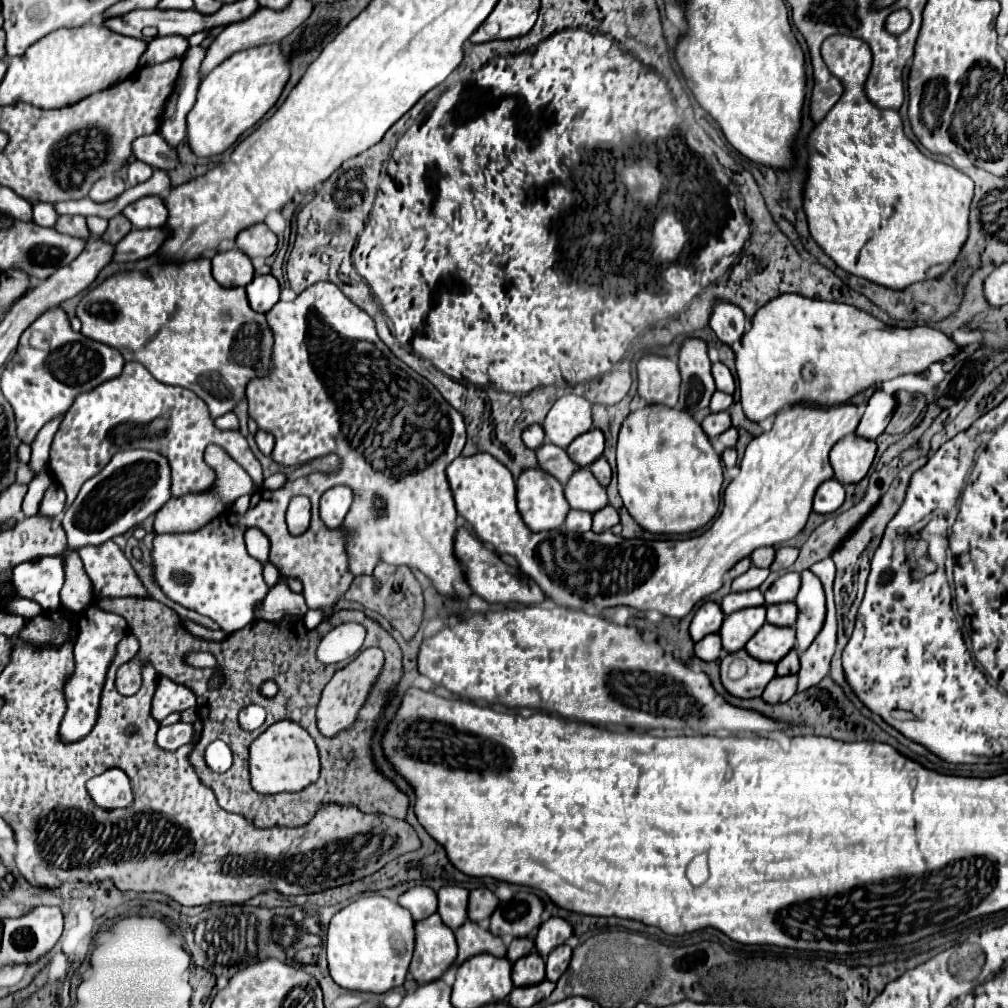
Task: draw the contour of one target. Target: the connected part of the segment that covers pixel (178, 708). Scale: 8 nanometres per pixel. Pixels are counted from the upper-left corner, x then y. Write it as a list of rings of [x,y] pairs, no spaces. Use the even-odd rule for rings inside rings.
[[[160,676],[152,700],[152,712],[156,720],[162,722],[166,716],[174,712],[182,712],[192,706],[196,706],[196,696],[192,694],[192,690],[188,690],[186,686],[178,686],[174,680],[166,676]]]

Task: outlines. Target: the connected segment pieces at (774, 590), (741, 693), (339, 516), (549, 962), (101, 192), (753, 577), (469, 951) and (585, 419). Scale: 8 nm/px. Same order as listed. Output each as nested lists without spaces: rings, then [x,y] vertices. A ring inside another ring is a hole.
[[[788,572],[780,576],[768,590],[766,590],[766,604],[780,604],[780,602],[792,602],[800,590],[800,574]]]
[[[740,650],[736,654],[728,654],[722,658],[720,662],[720,680],[722,680],[722,686],[736,698],[756,698],[756,696],[762,696],[766,684],[776,676],[776,664],[772,662],[760,662],[760,660],[754,660],[746,650]],[[736,658],[742,658],[748,666],[748,672],[744,678],[740,680],[730,680],[728,678],[728,666],[732,660]]]
[[[334,486],[322,494],[320,500],[320,516],[328,528],[336,528],[348,514],[352,504],[352,490],[346,486]]]
[[[562,944],[558,948],[554,948],[548,956],[546,956],[546,978],[556,982],[568,968],[570,964],[570,958],[572,958],[572,948]]]
[[[106,176],[102,180],[98,180],[92,190],[90,190],[90,198],[94,202],[106,202],[106,200],[114,200],[114,196],[120,196],[126,188],[126,182],[118,176]]]
[[[752,566],[746,574],[738,576],[738,578],[732,582],[732,592],[754,590],[754,588],[758,588],[758,586],[768,578],[768,574],[770,574],[768,568],[756,568],[756,566]]]
[[[466,920],[466,924],[462,924],[456,930],[456,942],[458,942],[456,964],[462,964],[470,956],[476,956],[482,952],[488,952],[492,956],[506,956],[506,946],[502,938],[492,936],[486,928],[482,928],[478,922],[472,922],[472,920]]]
[[[562,396],[548,412],[542,428],[546,442],[566,448],[576,436],[592,428],[592,404],[582,396]]]

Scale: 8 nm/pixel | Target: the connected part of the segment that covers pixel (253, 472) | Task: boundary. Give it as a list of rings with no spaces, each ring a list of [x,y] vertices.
[[[126,362],[118,378],[84,392],[78,400],[74,400],[54,436],[48,472],[64,488],[66,506],[70,506],[82,484],[96,476],[116,452],[132,448],[156,450],[166,456],[170,464],[172,496],[180,498],[194,492],[208,492],[214,486],[214,470],[204,464],[202,458],[208,444],[222,446],[252,476],[258,488],[263,486],[260,462],[254,458],[246,438],[238,430],[218,430],[208,406],[194,392],[180,386],[162,384],[154,380],[142,364]]]

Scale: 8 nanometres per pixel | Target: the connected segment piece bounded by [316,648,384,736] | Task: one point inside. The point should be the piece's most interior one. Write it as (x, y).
(344, 695)

